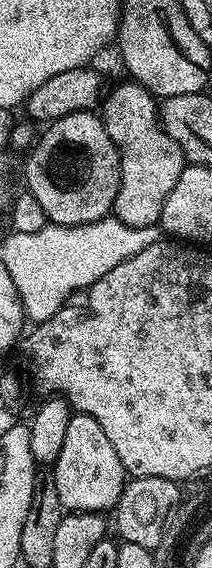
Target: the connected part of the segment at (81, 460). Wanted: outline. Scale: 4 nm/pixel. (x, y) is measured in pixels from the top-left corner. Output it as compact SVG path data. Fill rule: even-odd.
M79 413L73 414L70 425L66 428L66 441L62 441L62 453L58 453L50 474L58 489L58 497L68 513L104 513L107 512L107 507L108 510L115 508L126 482L122 461L118 461L114 445L110 445L106 433L102 433L102 425L98 425L98 421L94 421L92 415Z

